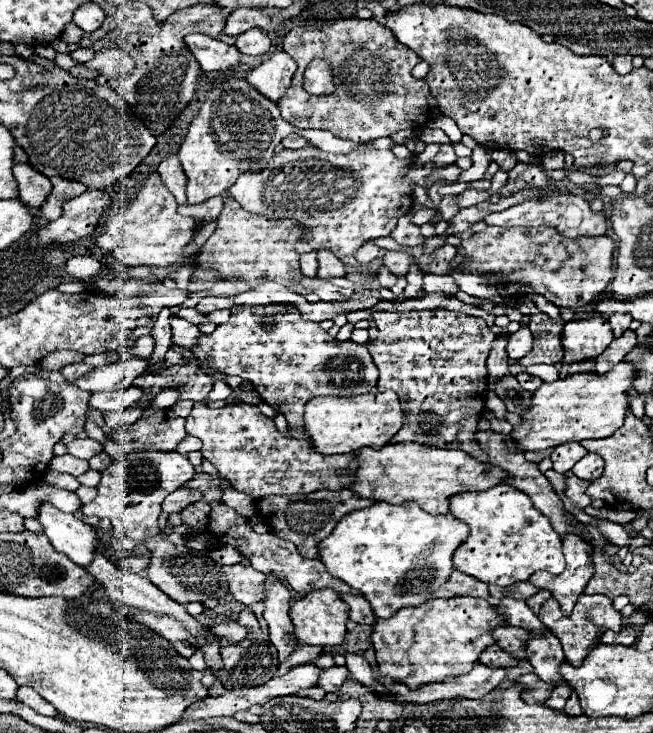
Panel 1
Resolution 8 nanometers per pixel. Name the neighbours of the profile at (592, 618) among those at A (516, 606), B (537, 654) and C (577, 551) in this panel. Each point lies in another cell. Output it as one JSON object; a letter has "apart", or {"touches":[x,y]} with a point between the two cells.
{"A":{"touches":[541,622]},"B":{"touches":[559,642]},"C":{"touches":[560,606]}}

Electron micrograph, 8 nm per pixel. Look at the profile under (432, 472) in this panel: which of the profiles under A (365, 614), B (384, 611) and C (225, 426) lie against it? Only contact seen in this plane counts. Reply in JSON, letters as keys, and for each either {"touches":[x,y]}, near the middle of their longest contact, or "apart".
{"A":"apart","B":{"touches":[412,501]},"C":{"touches":[356,470]}}

